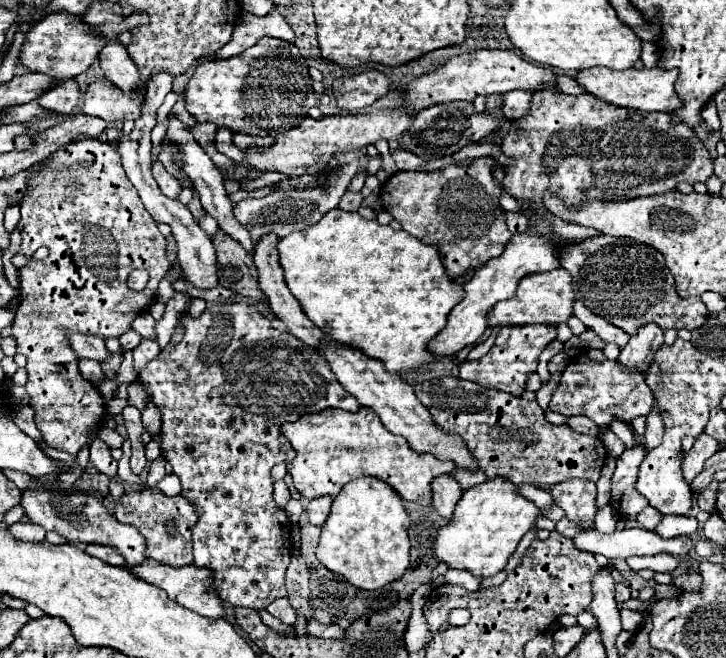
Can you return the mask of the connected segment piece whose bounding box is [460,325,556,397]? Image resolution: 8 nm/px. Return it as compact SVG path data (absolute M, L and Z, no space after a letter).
M516 325L516 327L504 327L496 335L494 347L478 361L464 361L460 365L460 377L474 381L486 389L498 389L512 395L522 395L526 385L526 375L530 371L536 371L538 355L542 349L556 339L556 329L548 325Z

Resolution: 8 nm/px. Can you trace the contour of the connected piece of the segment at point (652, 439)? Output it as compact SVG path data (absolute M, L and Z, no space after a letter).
M654 405L654 411L646 417L646 433L644 433L644 445L648 449L654 449L664 435L664 425L662 425L662 417Z

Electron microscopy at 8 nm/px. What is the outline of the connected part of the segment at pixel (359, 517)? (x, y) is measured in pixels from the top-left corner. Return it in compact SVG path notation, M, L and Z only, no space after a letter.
M360 477L350 481L332 503L332 511L322 527L320 543L316 549L318 561L340 573L360 589L380 589L404 575L410 565L410 519L404 509L402 497L376 477Z

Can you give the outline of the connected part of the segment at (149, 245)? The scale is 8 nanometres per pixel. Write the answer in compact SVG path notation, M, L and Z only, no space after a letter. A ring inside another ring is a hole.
M78 135L64 149L52 153L46 167L42 167L36 177L28 179L28 185L30 191L20 205L20 253L30 257L38 247L48 247L50 255L44 261L30 257L30 261L20 269L20 307L12 323L12 337L16 339L18 353L28 359L26 391L30 395L34 423L42 433L42 439L54 449L76 455L84 445L88 445L90 431L102 427L106 419L106 405L98 387L90 385L90 381L80 375L80 359L70 345L68 333L74 331L98 335L102 339L118 339L130 331L132 321L156 301L158 283L166 275L170 261L166 257L164 235L158 231L152 215L144 209L136 189L132 189L132 183L120 165L120 155L108 141ZM134 269L146 269L150 275L150 281L142 291L132 291L126 285L126 279Z

